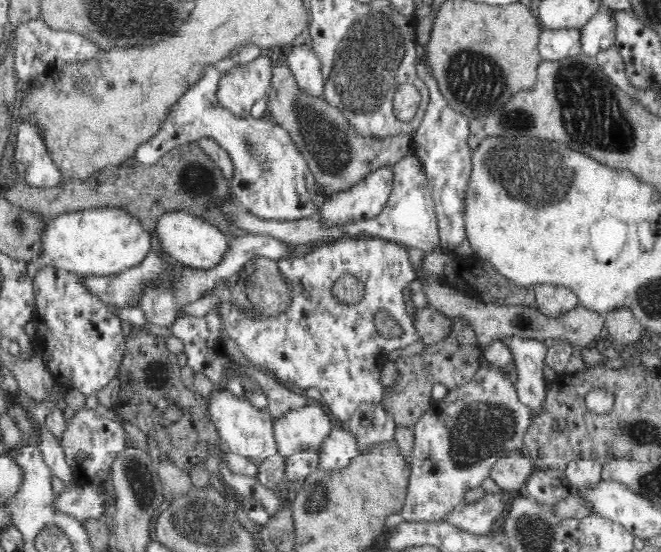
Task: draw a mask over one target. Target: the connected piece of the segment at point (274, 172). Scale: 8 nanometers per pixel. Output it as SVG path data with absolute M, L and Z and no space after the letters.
M214 65L204 66L201 75L167 108L159 122L158 130L138 145L133 157L137 164L155 164L170 149L184 143L194 143L202 137L213 138L233 160L234 170L230 181L230 191L238 205L246 212L261 220L302 220L320 213L325 196L312 176L304 157L292 142L290 135L267 115L260 118L237 117L219 104L215 97L216 85L221 73Z

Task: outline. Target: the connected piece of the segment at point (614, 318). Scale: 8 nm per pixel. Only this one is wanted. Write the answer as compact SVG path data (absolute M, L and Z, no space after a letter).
M618 308L609 313L604 313L603 324L608 330L610 346L621 352L628 343L640 339L643 327L634 318L627 308Z

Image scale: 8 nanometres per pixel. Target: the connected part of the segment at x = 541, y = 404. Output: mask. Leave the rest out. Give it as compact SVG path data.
M508 336L502 338L504 343L512 347L512 376L519 400L530 411L532 420L543 411L547 400L549 382L544 377L544 358L548 352L548 344L543 340Z

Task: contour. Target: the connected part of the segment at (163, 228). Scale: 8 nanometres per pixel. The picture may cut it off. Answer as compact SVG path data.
M176 211L164 214L158 220L156 231L162 250L166 251L174 262L192 269L210 270L217 267L230 250L230 238L227 235L209 223L206 218L188 212Z

